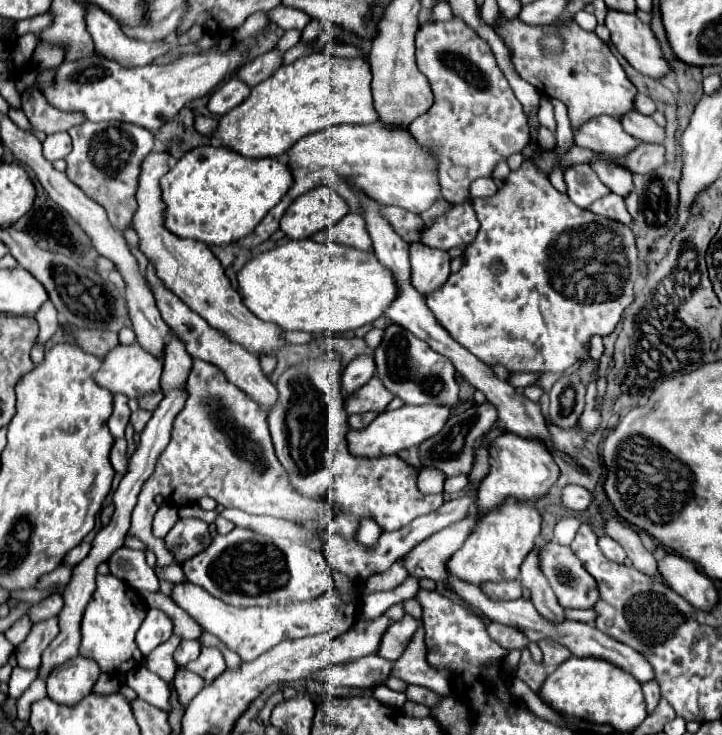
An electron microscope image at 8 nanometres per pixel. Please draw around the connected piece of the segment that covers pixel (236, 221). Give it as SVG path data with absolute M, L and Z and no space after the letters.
M198 146L184 154L174 168L160 180L162 184L162 200L166 204L166 228L180 238L200 240L204 244L232 244L246 234L250 234L256 224L274 208L282 196L292 188L294 178L286 164L278 162L276 158L244 158L226 146Z

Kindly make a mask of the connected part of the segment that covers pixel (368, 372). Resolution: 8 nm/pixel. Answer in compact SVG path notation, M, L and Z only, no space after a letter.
M356 356L342 372L342 388L344 392L354 392L362 384L366 384L376 374L376 364L372 362L372 356Z

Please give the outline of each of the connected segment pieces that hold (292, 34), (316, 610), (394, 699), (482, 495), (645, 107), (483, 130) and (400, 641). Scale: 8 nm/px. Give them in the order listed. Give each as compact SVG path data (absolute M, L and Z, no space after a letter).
M298 30L286 31L284 36L279 40L275 48L280 50L281 52L287 51L288 49L299 43L301 34L302 32Z
M178 582L172 584L172 600L186 610L204 630L218 636L226 648L240 654L244 662L256 660L260 654L268 652L276 644L284 640L304 638L320 632L328 632L332 636L338 636L340 632L346 632L356 622L354 606L342 602L336 594L336 590L324 592L320 598L300 604L288 604L288 606L270 606L270 608L234 608L218 598L212 598L202 586L196 586L194 582Z
M386 684L376 686L374 696L376 696L376 700L380 700L382 704L392 706L392 708L402 708L402 704L406 702L406 692L396 692L396 690L388 688Z
M506 432L490 446L490 472L480 482L478 488L478 514L486 514L504 504L506 498L516 498L520 502L534 502L550 492L550 486L558 480L560 470L542 442L522 438L518 434Z
M638 94L636 96L636 110L642 112L642 114L654 114L656 112L656 104L648 96Z
M456 16L450 22L420 26L416 32L416 66L434 90L434 104L410 124L410 132L438 154L442 198L462 204L472 180L492 176L498 162L526 146L530 140L528 120L504 74L500 74L488 42Z
M406 614L402 620L394 622L386 630L386 636L382 638L382 646L378 650L378 656L388 658L388 660L398 660L420 626L422 626L422 620L418 620L410 614Z

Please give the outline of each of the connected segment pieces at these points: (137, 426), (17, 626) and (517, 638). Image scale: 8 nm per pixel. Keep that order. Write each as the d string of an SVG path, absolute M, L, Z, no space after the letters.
M136 410L136 412L132 412L132 416L130 416L130 422L134 424L134 430L135 432L142 432L142 430L145 428L148 420L152 417L151 411L146 410Z
M24 614L20 620L16 620L14 624L12 624L12 628L8 628L6 632L4 632L4 636L14 644L14 646L18 646L26 636L28 636L28 630L32 628L32 620L28 618L28 614Z
M490 622L488 624L488 634L494 642L500 642L508 652L528 648L528 638L518 628L504 626L504 624L498 624L498 622Z

